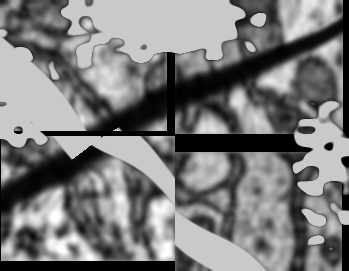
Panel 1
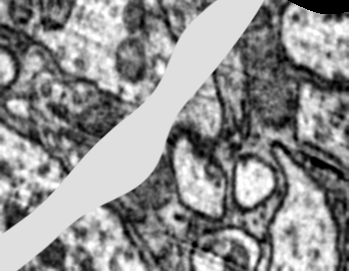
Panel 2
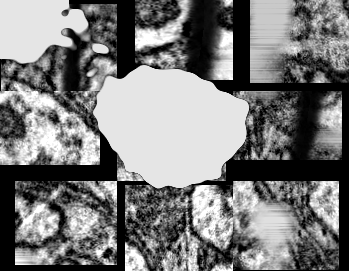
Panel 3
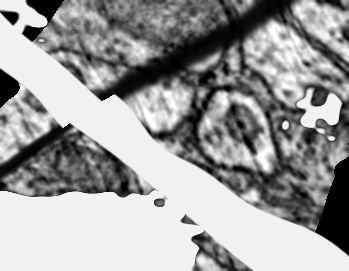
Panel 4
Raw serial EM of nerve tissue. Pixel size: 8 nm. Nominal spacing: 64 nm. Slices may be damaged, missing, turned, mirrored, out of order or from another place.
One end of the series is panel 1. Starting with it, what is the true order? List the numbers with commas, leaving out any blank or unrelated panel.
1, 3, 2, 4

